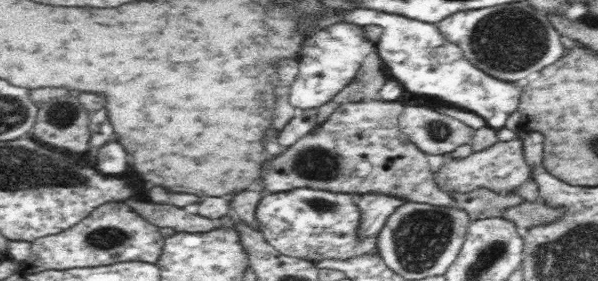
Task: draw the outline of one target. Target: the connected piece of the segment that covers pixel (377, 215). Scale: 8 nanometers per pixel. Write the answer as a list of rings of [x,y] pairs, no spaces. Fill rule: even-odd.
[[[378,194],[354,195],[353,200],[360,209],[360,220],[355,236],[357,240],[366,238],[368,241],[374,240],[390,213],[405,203],[402,199]]]

